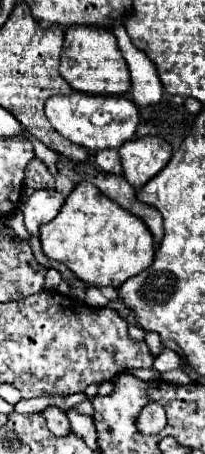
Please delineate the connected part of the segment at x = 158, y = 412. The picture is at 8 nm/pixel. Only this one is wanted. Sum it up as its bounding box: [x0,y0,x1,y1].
[136,402,166,435]

